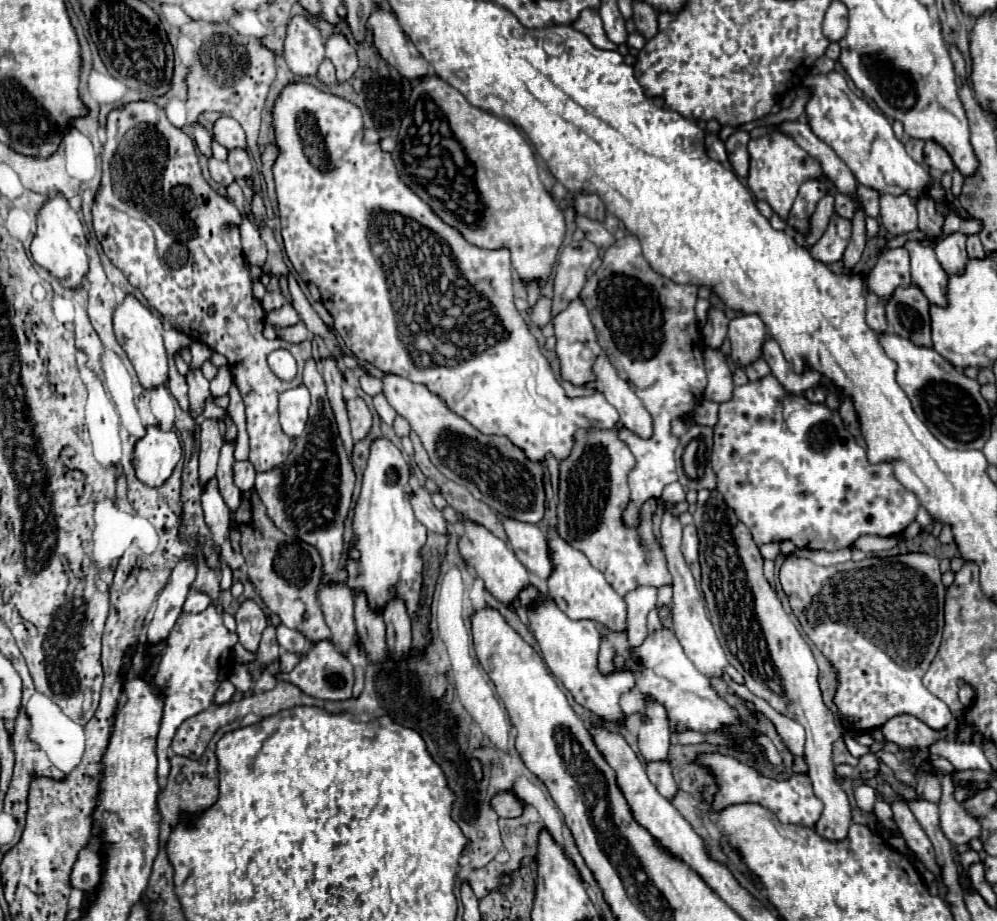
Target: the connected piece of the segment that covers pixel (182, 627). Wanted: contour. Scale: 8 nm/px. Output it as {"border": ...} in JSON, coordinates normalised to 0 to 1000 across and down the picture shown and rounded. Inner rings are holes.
{"border":[[[212,656],[212,660],[190,667],[182,664],[178,671],[170,693],[168,693],[168,708],[159,714],[159,725],[155,738],[163,738],[163,754],[165,754],[165,769],[161,793],[157,799],[157,823],[159,823],[159,845],[168,845],[170,838],[170,821],[168,814],[178,790],[192,777],[208,771],[212,767],[214,754],[218,751],[220,743],[230,736],[234,727],[234,701],[238,699],[238,688],[230,686],[224,678],[224,664]]]}

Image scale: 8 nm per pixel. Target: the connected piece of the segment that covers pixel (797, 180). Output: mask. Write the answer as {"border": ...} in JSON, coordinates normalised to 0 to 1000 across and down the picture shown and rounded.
{"border":[[[781,141],[755,150],[751,154],[751,169],[753,169],[753,185],[749,193],[751,206],[757,211],[759,217],[767,217],[775,226],[775,230],[785,241],[789,241],[789,235],[799,215],[801,202],[813,191],[825,189],[821,176],[813,167],[809,167],[791,145],[781,143]]]}

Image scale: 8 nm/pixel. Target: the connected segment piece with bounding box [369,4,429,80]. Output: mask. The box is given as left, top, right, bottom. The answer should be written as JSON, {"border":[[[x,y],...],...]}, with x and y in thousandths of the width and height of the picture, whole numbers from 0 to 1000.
{"border":[[[386,4],[374,9],[370,17],[370,30],[374,35],[376,52],[380,54],[380,59],[404,83],[418,87],[420,83],[430,80],[430,69],[410,43],[410,39],[402,33],[398,20]]]}

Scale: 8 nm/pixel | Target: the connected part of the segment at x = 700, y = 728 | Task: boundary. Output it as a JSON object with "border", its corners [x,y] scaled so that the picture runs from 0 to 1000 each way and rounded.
{"border":[[[663,682],[663,684],[651,686],[643,701],[631,704],[629,708],[631,708],[631,714],[627,717],[625,725],[637,732],[635,749],[625,754],[623,762],[621,762],[623,771],[629,780],[641,777],[643,782],[649,782],[647,760],[657,760],[669,771],[673,795],[697,793],[697,795],[703,795],[703,797],[731,799],[731,801],[737,803],[737,808],[733,808],[731,812],[747,817],[755,825],[767,823],[767,812],[757,801],[749,801],[743,795],[727,795],[725,793],[725,788],[743,788],[745,782],[741,780],[741,773],[733,764],[729,764],[729,760],[725,760],[717,751],[711,736],[695,723],[695,719],[687,712],[681,695],[679,695],[679,691],[673,682]]]}

